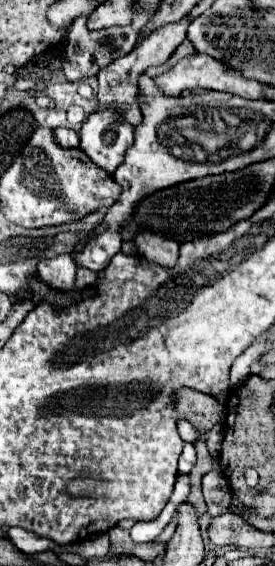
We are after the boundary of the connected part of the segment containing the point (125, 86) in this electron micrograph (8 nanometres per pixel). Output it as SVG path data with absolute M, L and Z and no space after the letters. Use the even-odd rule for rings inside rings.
M189 16L177 20L177 22L169 22L153 32L149 32L149 36L145 36L143 41L136 45L135 48L127 54L127 56L121 56L117 58L115 62L111 62L107 68L103 68L97 78L99 78L99 108L103 106L109 106L109 104L117 104L119 108L127 106L125 108L125 118L133 124L133 126L139 126L143 122L143 114L137 106L133 106L133 96L137 96L137 76L141 72L145 72L149 66L157 66L157 64L163 64L173 52L175 48L185 40L187 36L187 26L189 26Z

